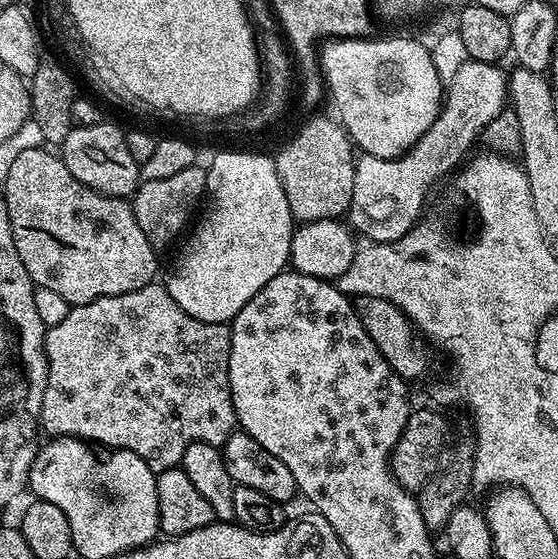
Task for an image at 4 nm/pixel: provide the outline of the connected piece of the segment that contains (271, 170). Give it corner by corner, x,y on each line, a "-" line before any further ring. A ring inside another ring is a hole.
219,149
211,159
211,167
206,168
207,173
207,190
205,192
205,207
207,203
207,212
203,215
203,220
199,224
194,224
195,232
191,236
186,236
187,244
183,247
183,252
179,255
179,260
175,263
175,268
168,273
165,278
165,286
169,297
173,297
173,301
177,301
177,305
181,305
181,309
185,309
185,313
189,313
189,317
197,317
197,321
209,321
210,323
230,324
235,318
235,314
243,308
243,306
258,293
265,285
269,285
269,281
273,281
273,277
277,277
288,266
291,258
291,237
293,234
293,220
291,210
289,209
289,201
285,201
285,189
281,189
281,181
279,175
275,171
274,158
269,154
258,155
255,149

